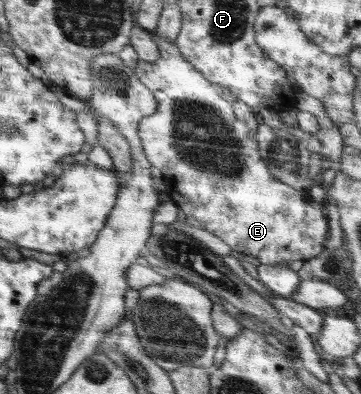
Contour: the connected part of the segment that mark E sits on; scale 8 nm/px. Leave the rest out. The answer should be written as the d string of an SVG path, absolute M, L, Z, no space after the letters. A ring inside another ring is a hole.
M153 34L152 39L156 42L158 51L160 52L158 59L150 63L139 61L138 65L134 67L134 71L138 79L140 79L140 82L154 94L158 107L156 107L156 111L154 111L152 115L145 116L141 119L141 123L139 124L139 136L148 161L152 166L157 167L162 172L163 184L160 188L166 191L170 199L185 213L185 222L206 229L214 235L217 235L224 243L230 246L233 253L237 256L240 257L241 255L250 254L254 257L258 257L262 264L277 265L277 263L284 263L284 261L290 264L292 261L305 262L306 260L316 257L323 251L329 237L328 219L324 205L312 201L311 197L304 199L304 196L293 187L282 183L270 175L270 170L268 170L266 162L259 154L259 145L256 141L256 131L259 124L254 117L254 110L247 103L238 99L238 97L227 88L210 83L189 61L184 59L175 43L170 43L170 41L166 41L166 39L162 39L162 37L158 37L158 35L155 34Z

